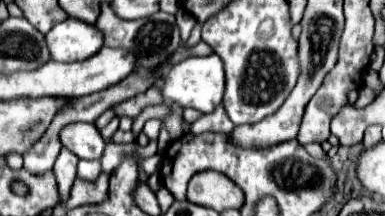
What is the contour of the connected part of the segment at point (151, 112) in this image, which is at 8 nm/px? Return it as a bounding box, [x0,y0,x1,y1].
[132,103,172,143]

